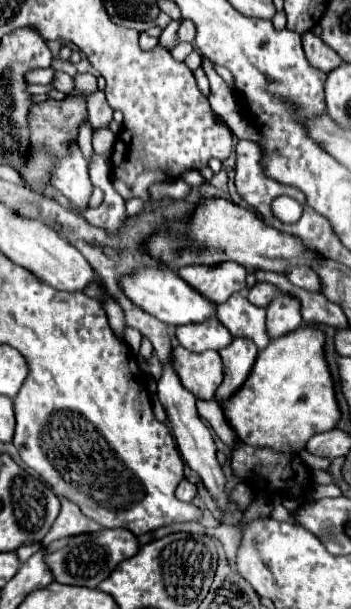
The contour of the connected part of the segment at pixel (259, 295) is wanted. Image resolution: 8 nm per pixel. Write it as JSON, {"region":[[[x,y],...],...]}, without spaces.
{"region":[[[257,283],[253,289],[249,289],[249,293],[247,293],[247,299],[249,299],[253,305],[257,305],[257,307],[263,307],[265,303],[271,303],[271,301],[273,301],[275,293],[277,293],[277,291],[273,289],[273,285]]]}

